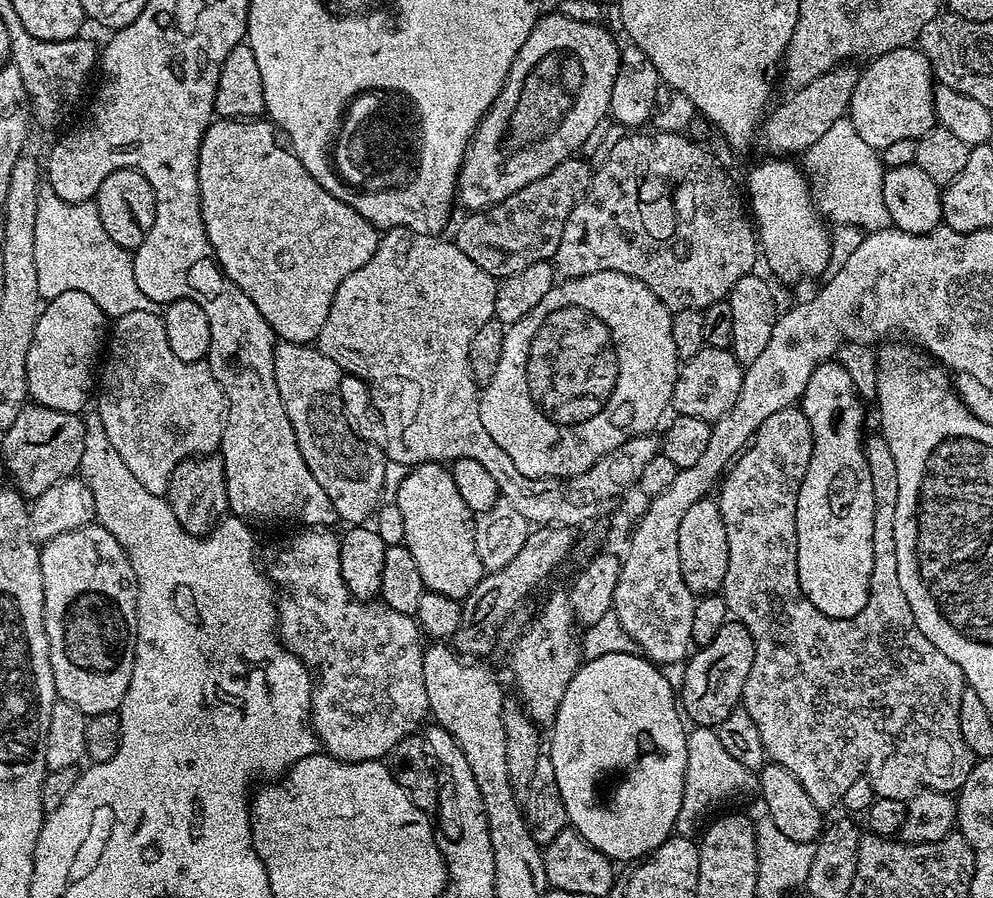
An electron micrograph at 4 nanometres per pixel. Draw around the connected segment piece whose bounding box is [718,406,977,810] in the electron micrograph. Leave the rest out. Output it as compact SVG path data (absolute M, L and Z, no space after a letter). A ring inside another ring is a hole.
M793 406L786 410L778 410L778 414L770 414L770 418L766 418L766 422L762 422L762 426L758 426L755 436L752 437L744 451L741 452L739 456L735 457L734 463L727 469L726 475L723 477L722 483L718 488L718 493L720 492L720 496L718 495L720 513L722 514L722 522L726 526L726 546L730 550L730 562L726 566L726 578L724 579L722 595L726 602L726 606L728 607L731 619L737 620L742 626L746 626L746 630L750 630L750 638L754 638L754 666L750 666L750 674L746 678L746 686L744 687L744 695L742 697L742 707L748 711L750 718L754 718L754 726L758 726L758 734L762 738L765 757L767 757L773 764L786 766L786 770L790 770L790 774L794 774L794 778L798 778L798 782L802 782L802 790L806 790L806 794L810 794L814 806L818 806L822 810L828 810L828 808L834 807L835 804L839 805L844 799L846 790L850 790L850 786L854 786L854 782L860 776L864 776L868 779L870 786L876 791L877 796L885 796L886 798L894 798L895 800L902 800L905 802L908 801L914 793L921 792L923 788L938 790L939 792L947 792L949 794L959 793L962 782L966 782L970 770L976 765L977 761L977 757L973 756L970 746L966 746L966 741L962 739L962 729L958 727L958 705L962 702L962 690L966 687L964 683L964 675L962 674L962 670L958 670L958 666L954 666L954 662L950 662L950 658L946 658L946 654L942 654L942 650L938 650L938 646L934 646L934 642L930 642L930 638L926 638L926 634L922 634L922 630L918 630L918 622L914 622L914 610L910 610L910 602L906 602L906 594L902 594L902 586L898 583L898 550L894 546L894 506L896 505L895 479L888 478L888 481L886 481L885 484L880 482L876 485L876 509L874 510L874 570L872 571L872 589L868 592L868 601L863 610L861 610L854 618L835 620L826 614L822 614L822 610L818 610L818 606L814 606L814 602L810 602L810 598L806 598L806 594L802 594L802 586L798 582L796 507L798 506L798 490L802 486L802 478L806 478L806 466L810 466L812 441L812 427L803 412L800 411L799 407Z

